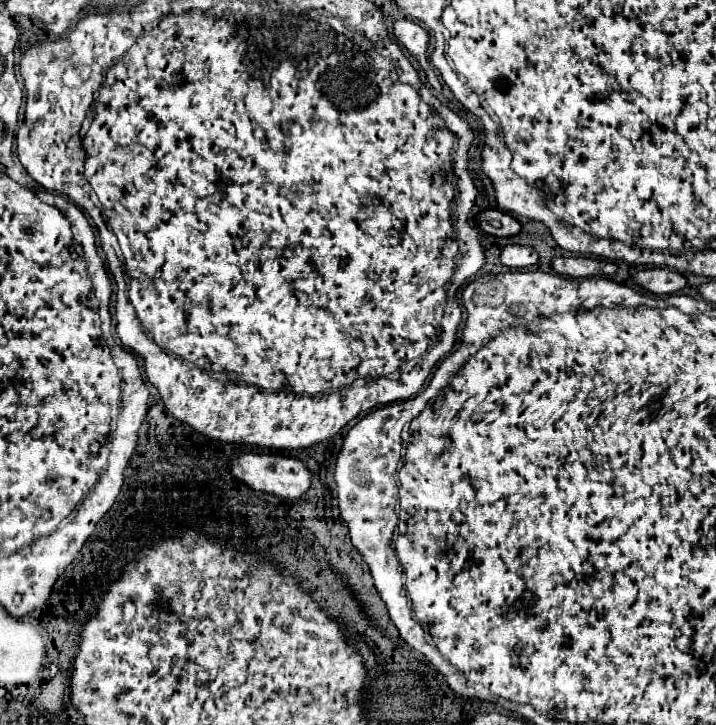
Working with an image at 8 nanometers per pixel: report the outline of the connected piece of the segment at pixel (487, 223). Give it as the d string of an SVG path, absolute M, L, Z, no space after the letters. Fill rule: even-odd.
M497 209L481 211L477 215L477 225L483 233L493 235L493 237L511 237L511 235L517 235L521 229L515 217L511 217L509 213L497 211Z

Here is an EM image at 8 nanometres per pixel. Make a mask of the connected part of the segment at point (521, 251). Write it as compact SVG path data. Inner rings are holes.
M507 245L501 251L501 263L511 269L523 269L529 265L535 265L539 261L539 255L531 247L523 245Z

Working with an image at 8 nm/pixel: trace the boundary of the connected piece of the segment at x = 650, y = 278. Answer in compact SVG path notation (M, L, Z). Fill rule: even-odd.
M653 267L653 269L643 269L639 271L633 281L641 285L643 289L655 293L655 295L671 295L677 293L679 289L685 287L685 277L673 269L667 267Z

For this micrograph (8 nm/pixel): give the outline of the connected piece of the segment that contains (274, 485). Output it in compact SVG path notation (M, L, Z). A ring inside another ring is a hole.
M245 453L239 459L235 459L235 463L231 465L231 473L237 481L249 485L251 489L257 491L267 491L285 499L297 499L301 497L309 485L311 485L311 473L307 471L307 467L293 457L285 457L285 455L257 455L257 453Z

